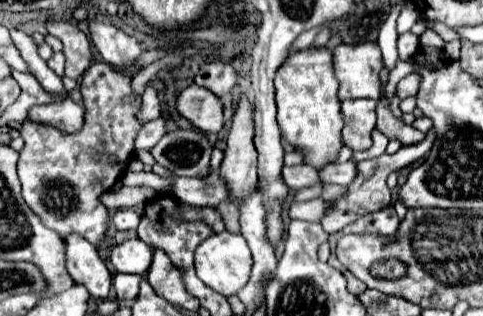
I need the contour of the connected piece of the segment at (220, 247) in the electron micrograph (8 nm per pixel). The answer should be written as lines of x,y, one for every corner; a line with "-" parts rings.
227,230
209,236
207,240
203,240
197,250
195,250
195,270
197,276
215,292
223,294
225,298
237,294
249,280
251,276
251,266
253,266
253,258
251,258
251,250
247,246
247,240
241,234
231,234

